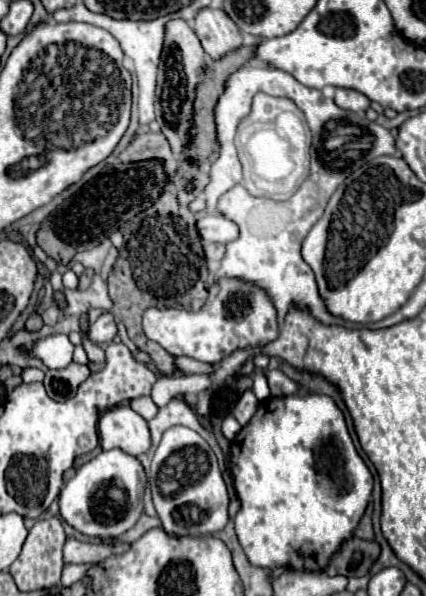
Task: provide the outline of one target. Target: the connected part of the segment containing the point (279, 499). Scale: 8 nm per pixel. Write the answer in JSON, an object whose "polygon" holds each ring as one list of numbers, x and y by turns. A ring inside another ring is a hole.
{"polygon":[[294,394,290,398,276,400,276,410,270,410,268,404,270,400,260,402,254,418,240,430,230,446,234,486,242,502,242,508,234,518,238,540,254,566,324,570,330,556,358,526,368,506,374,478,364,460,358,456,346,430,344,414,332,398,322,394]]}

